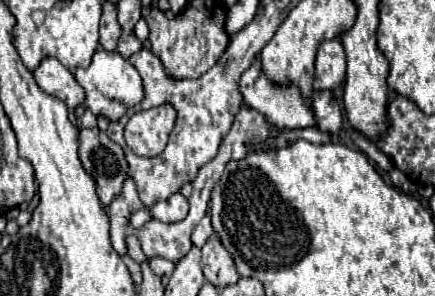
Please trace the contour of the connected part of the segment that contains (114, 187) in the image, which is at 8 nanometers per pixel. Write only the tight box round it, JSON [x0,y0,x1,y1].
[80,127,128,205]

